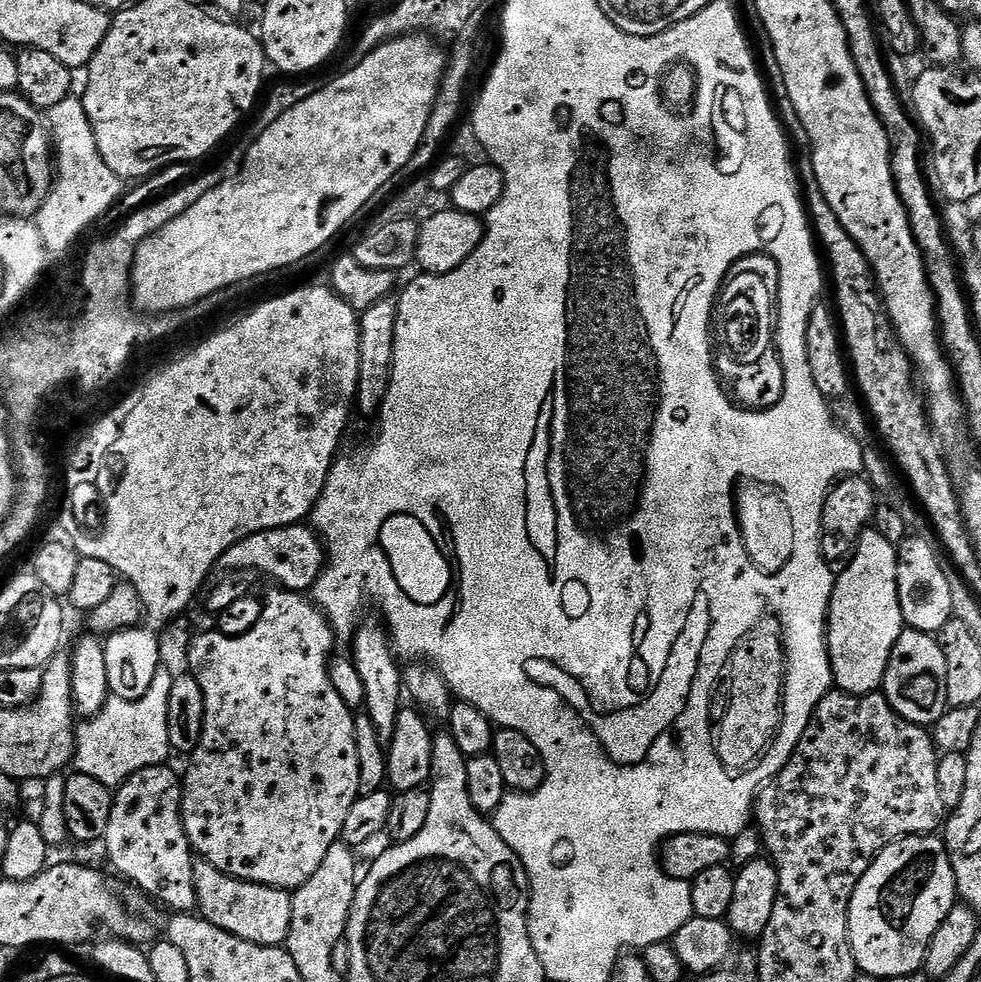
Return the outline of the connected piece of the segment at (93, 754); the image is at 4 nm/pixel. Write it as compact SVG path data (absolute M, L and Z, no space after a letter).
M162 666L158 670L158 674L154 674L154 683L150 686L150 690L146 692L142 699L109 699L108 705L103 708L103 710L101 710L96 717L85 719L83 721L84 725L79 725L79 727L76 728L76 755L74 757L75 771L86 774L90 778L98 778L98 782L102 782L108 788L115 789L117 786L123 784L124 781L128 780L138 770L142 770L143 768L149 768L150 766L154 766L155 764L164 764L165 761L167 761L166 758L168 756L168 752L171 753L173 751L172 743L170 742L170 738L168 737L168 711L170 710L170 692L172 690L173 679L173 673L168 673L168 668Z

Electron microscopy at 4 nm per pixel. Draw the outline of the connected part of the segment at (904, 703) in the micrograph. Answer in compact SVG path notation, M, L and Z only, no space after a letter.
M905 627L898 642L894 642L894 650L890 654L882 685L882 694L888 699L890 706L911 724L931 726L949 709L947 689L946 654L942 654L939 639L931 632Z

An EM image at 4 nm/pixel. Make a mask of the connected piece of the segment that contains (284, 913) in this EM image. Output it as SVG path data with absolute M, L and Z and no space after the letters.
M203 862L194 867L194 882L199 915L214 926L258 946L274 948L287 941L292 917L292 897L285 889L236 880Z

